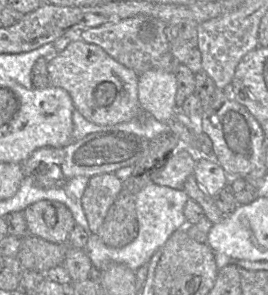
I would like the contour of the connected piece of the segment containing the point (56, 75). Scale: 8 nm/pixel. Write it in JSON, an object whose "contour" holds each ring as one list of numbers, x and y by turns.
{"contour":[[74,38,65,49,47,59,49,85,66,90,74,107,85,119,99,125,114,125,144,114,138,101,139,75,114,60,101,47]]}

